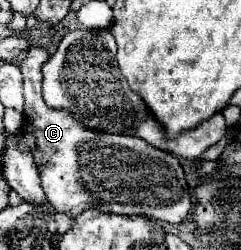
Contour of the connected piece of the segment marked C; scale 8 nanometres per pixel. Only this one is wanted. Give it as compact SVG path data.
M31 47L19 61L25 81L25 127L17 135L17 147L33 153L43 191L53 209L71 219L87 209L99 209L129 217L153 217L173 225L181 223L191 211L191 199L179 159L139 137L89 129L69 111L47 107L41 95L41 67L49 57L47 49Z

